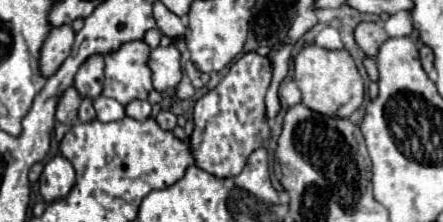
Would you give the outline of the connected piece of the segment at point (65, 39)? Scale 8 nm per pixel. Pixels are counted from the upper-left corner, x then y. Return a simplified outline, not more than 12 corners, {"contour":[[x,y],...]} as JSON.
{"contour":[[71,25],[51,29],[39,67],[51,77],[73,47]]}

